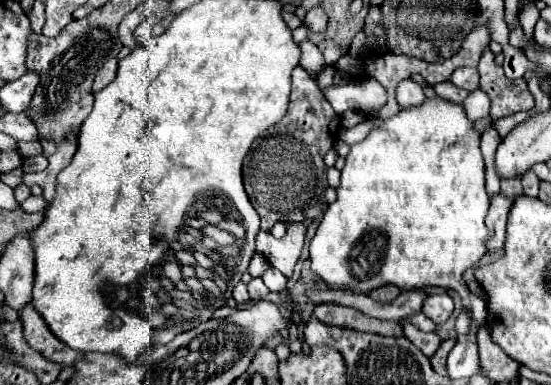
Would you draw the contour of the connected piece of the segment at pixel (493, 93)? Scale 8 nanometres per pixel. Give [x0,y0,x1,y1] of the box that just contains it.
[477,47,533,121]

